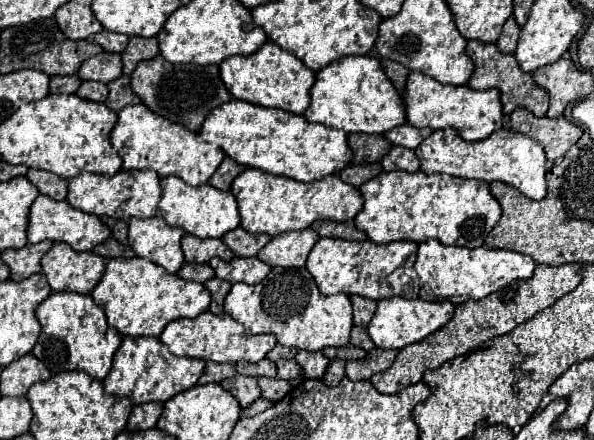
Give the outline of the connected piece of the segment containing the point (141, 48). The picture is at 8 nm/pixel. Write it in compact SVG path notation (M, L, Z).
M133 36L127 44L127 48L121 54L123 60L123 74L131 74L137 66L137 62L141 60L149 60L155 58L159 54L159 46L157 46L157 38L141 38L141 36Z

